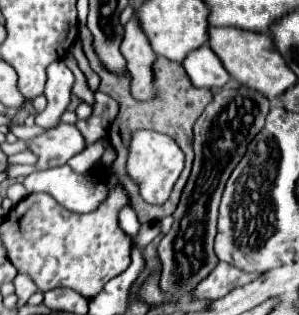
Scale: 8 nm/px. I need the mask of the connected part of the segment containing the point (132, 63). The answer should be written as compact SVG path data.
M135 17L125 25L121 53L127 59L127 69L131 75L131 95L139 101L155 99L157 89L153 87L153 63L157 55L149 47L149 41Z

